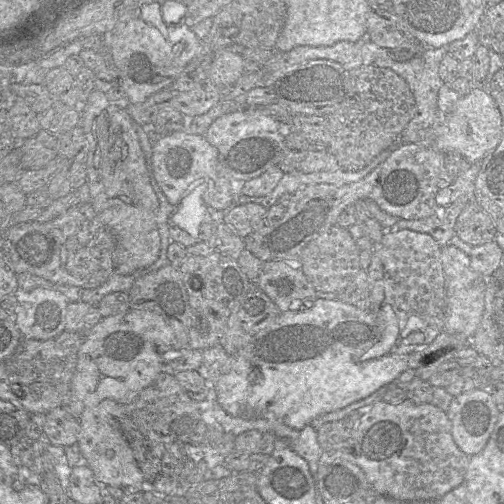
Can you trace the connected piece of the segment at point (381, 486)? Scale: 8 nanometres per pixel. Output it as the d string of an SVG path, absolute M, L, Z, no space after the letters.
M405 399L399 404L383 400L362 413L354 429L352 449L356 462L363 470L367 481L380 496L399 502L438 500L455 487L464 483L470 457L455 444L451 434L451 423L447 414L431 403L415 404Z

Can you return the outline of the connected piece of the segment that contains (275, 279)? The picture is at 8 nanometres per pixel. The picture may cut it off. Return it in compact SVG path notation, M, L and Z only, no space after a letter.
M284 260L264 262L257 280L259 289L268 295L281 312L289 311L290 304L294 300L304 301L302 308L298 310L300 311L308 309L313 305L313 302L318 299L316 297L316 289L303 271L300 268L291 267Z

